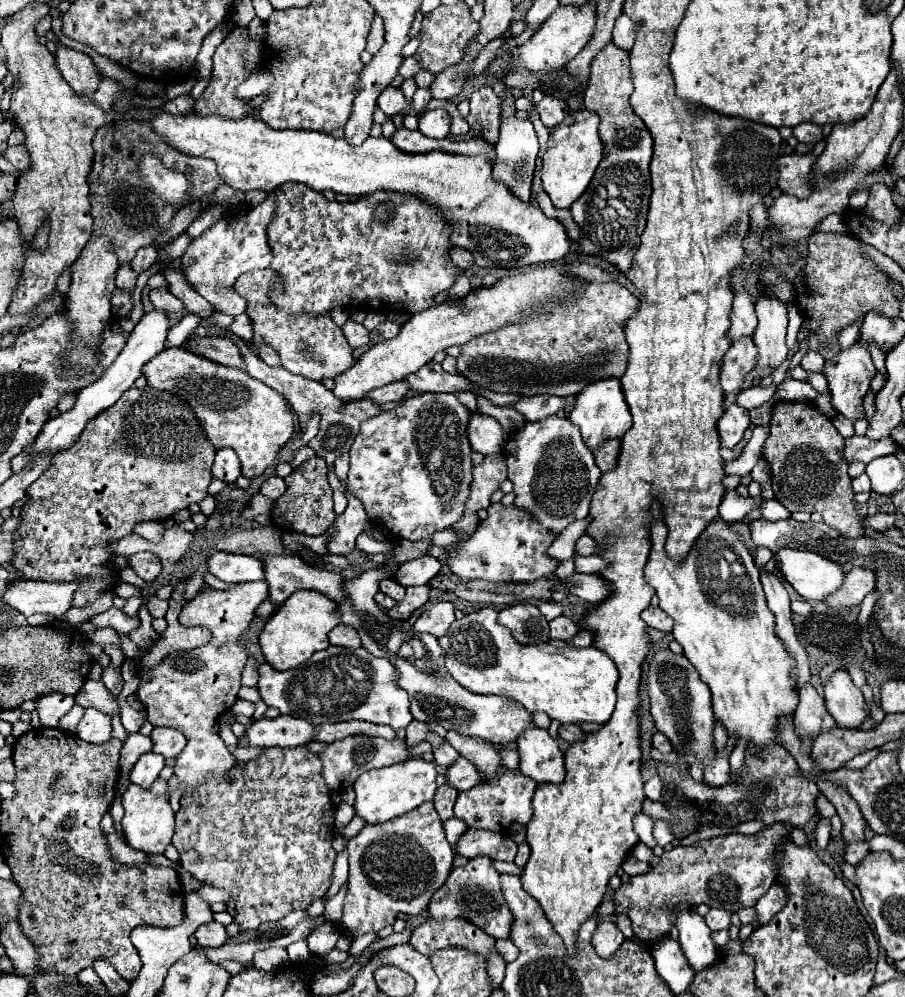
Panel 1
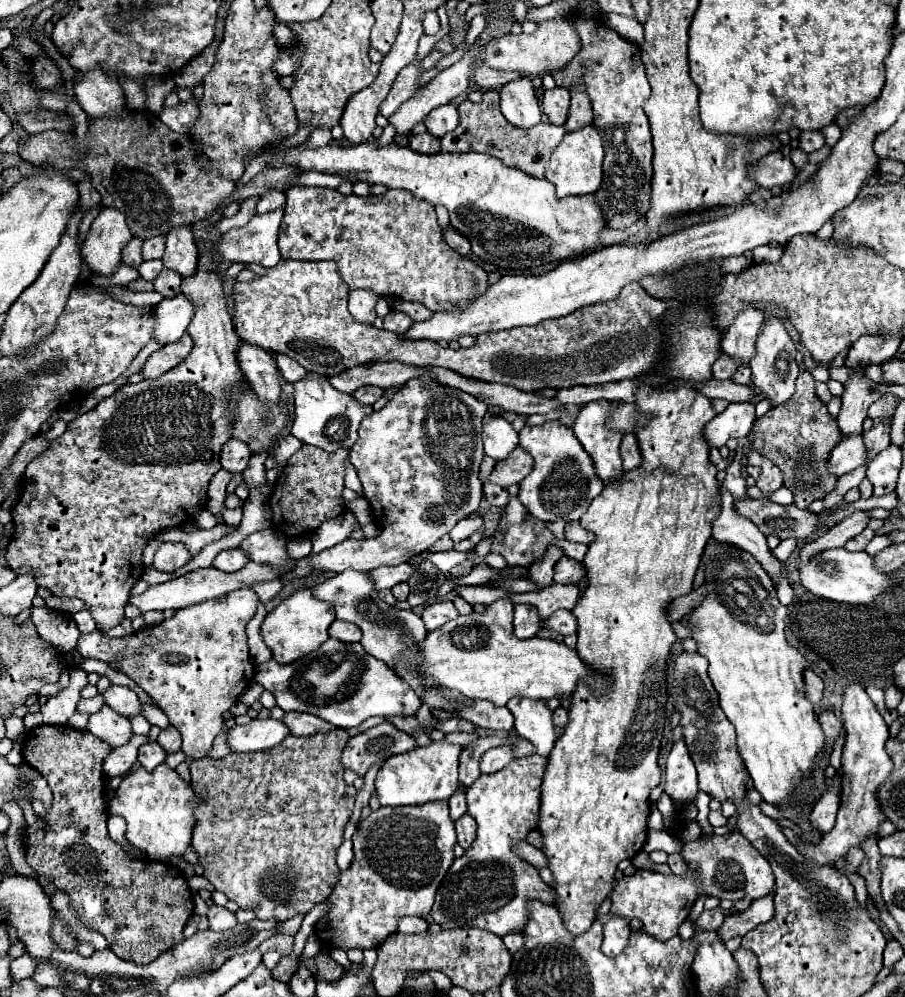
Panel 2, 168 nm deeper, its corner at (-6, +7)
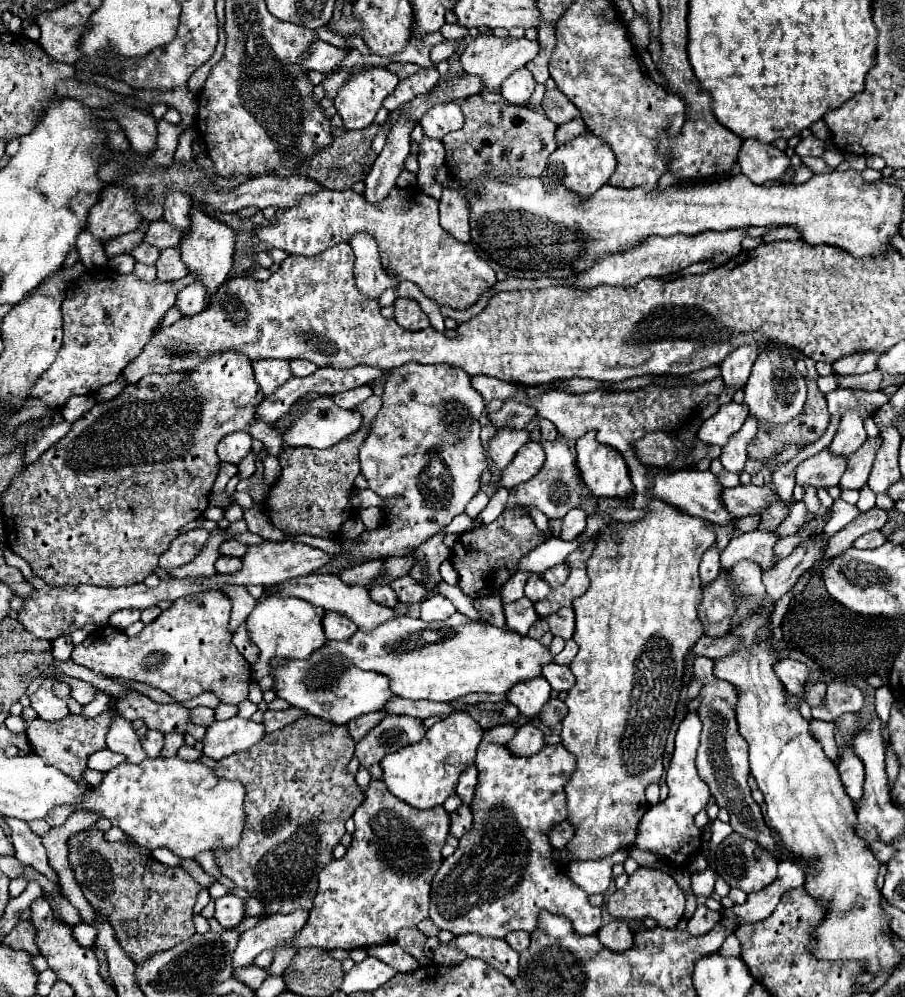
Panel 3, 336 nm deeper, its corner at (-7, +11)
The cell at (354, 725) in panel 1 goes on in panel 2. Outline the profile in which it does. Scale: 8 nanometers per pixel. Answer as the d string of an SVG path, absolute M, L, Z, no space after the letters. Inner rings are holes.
M290 711L282 717L282 723L288 727L292 735L314 735L314 733L328 733L334 729L328 721L320 721L320 717L310 715L310 713L296 713Z

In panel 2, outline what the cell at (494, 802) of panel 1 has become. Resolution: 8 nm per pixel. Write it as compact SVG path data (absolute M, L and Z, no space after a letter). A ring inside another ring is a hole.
M520 757L496 773L482 773L466 791L468 813L478 823L478 835L470 849L454 859L438 887L430 915L442 929L478 927L504 937L506 933L524 931L528 923L528 901L536 899L556 905L556 893L540 879L538 869L514 853L514 845L524 841L528 833L538 827L540 783L546 765L546 757Z

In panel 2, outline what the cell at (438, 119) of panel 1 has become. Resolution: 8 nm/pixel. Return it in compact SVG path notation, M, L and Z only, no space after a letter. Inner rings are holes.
M448 103L448 105L440 105L436 109L432 109L432 113L424 119L424 125L428 129L430 135L434 137L444 137L446 133L454 131L460 123L460 117L458 117L458 111L456 111L456 105L454 103Z

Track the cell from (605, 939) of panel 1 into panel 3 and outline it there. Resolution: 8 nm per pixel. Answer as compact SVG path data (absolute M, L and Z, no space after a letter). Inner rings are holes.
M611 921L597 931L599 941L611 951L627 951L633 945L633 933L625 921Z

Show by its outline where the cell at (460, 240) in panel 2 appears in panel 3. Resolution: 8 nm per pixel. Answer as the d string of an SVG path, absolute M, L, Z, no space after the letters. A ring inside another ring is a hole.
M443 189L443 195L439 199L439 211L441 211L441 227L447 233L451 233L457 241L469 243L467 199L461 193L455 193L455 189Z

